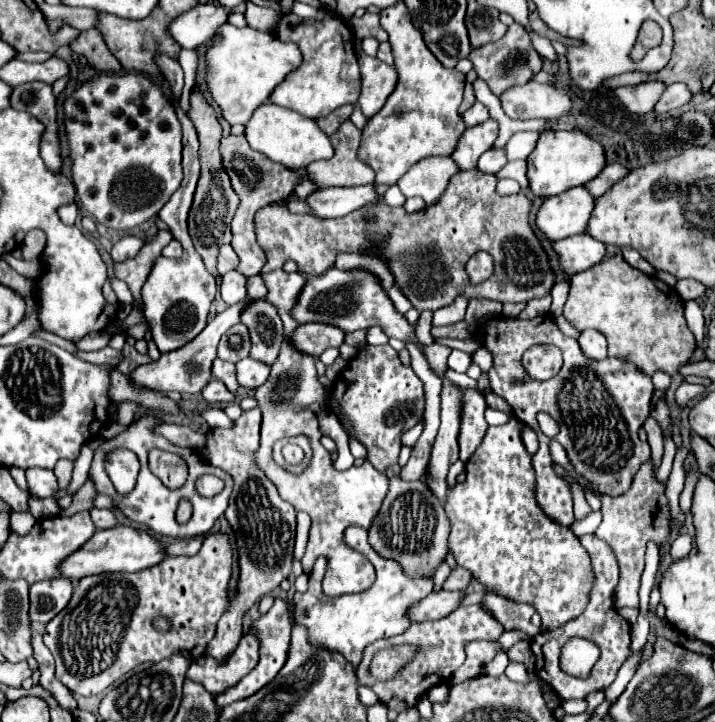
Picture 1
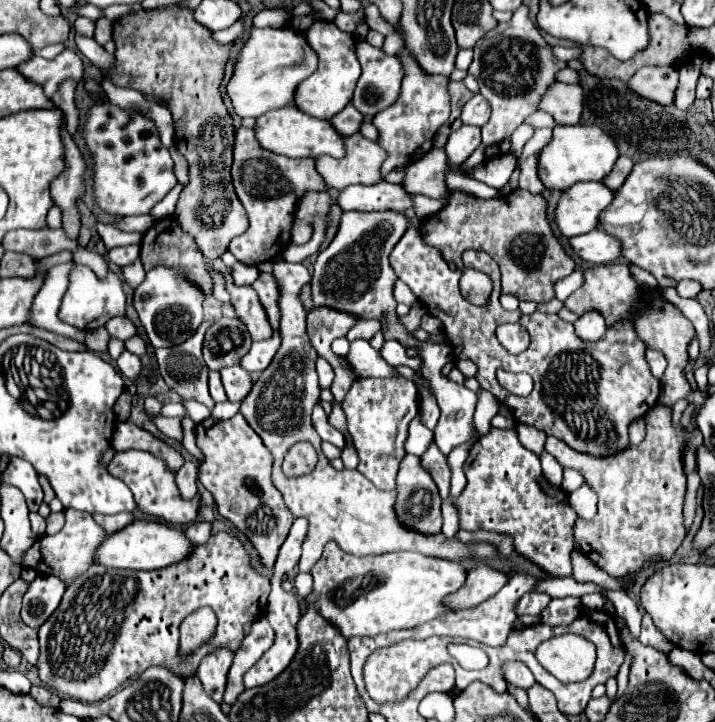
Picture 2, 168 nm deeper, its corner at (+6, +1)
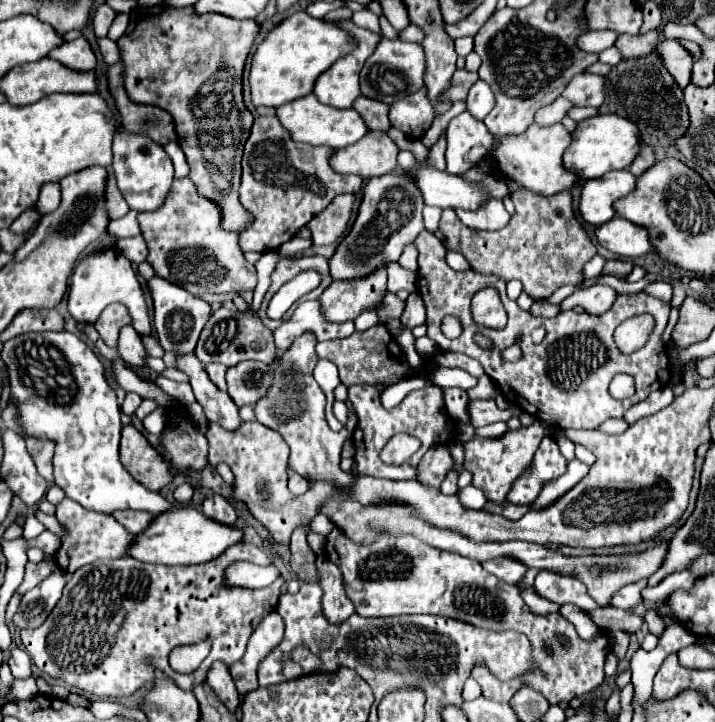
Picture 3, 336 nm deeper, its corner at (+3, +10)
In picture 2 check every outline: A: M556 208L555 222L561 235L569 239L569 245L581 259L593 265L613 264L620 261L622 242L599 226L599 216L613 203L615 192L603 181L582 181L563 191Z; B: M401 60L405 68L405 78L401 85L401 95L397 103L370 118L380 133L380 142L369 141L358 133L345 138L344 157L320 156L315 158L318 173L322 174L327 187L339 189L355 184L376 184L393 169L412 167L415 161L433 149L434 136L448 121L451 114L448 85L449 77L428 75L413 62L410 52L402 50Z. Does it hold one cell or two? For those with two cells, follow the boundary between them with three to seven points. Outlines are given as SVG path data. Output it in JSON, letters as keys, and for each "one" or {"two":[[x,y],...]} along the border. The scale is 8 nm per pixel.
{"A":{"two":[[599,226],[583,232],[568,238]]},"B":{"two":[[379,143],[386,153],[386,158],[380,167],[380,172],[383,176]]}}

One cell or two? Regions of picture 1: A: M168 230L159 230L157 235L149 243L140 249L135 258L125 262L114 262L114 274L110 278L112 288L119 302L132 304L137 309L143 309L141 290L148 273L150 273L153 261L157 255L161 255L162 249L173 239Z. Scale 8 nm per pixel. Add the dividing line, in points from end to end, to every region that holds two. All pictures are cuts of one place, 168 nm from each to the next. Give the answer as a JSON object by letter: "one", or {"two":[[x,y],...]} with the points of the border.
{"A":{"two":[[115,277],[118,277],[127,285],[133,297],[133,304]]}}

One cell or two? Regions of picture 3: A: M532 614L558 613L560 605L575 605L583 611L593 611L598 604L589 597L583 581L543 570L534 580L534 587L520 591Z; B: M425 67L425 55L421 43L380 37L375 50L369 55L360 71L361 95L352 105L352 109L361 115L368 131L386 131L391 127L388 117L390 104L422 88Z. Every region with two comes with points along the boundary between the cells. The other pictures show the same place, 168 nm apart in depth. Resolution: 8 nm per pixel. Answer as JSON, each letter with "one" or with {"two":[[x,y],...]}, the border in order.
{"A":{"two":[[534,587],[534,591],[540,597],[559,605]]},"B":{"two":[[361,95],[375,98],[389,105]]}}

